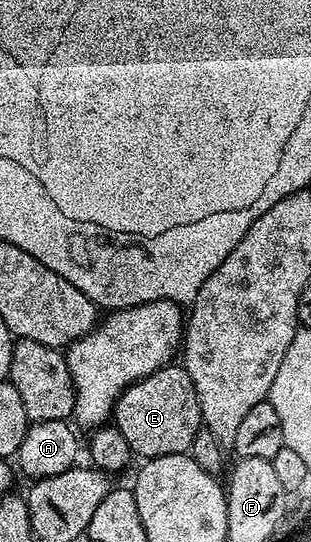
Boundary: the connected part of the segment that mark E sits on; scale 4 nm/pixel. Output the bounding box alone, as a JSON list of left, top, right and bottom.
[113,362,204,457]

